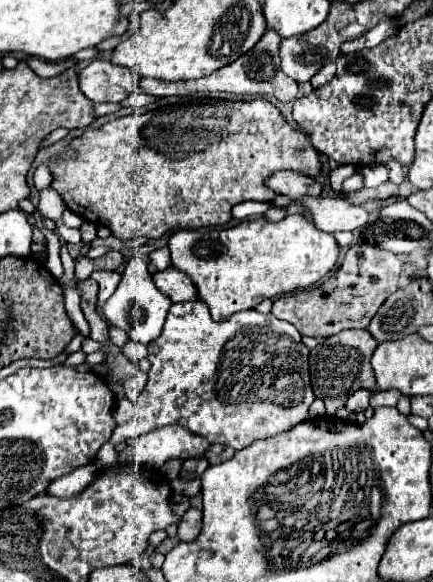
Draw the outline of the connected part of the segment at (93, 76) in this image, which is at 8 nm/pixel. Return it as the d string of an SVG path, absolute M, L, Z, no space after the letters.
M93 60L91 64L83 66L77 76L81 92L93 102L121 102L125 96L137 92L137 76L129 68L115 66L107 60Z

